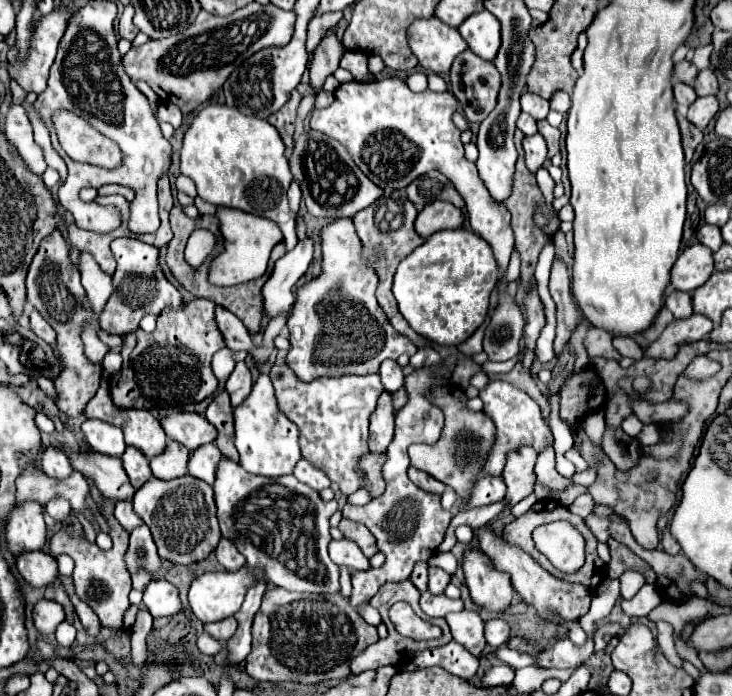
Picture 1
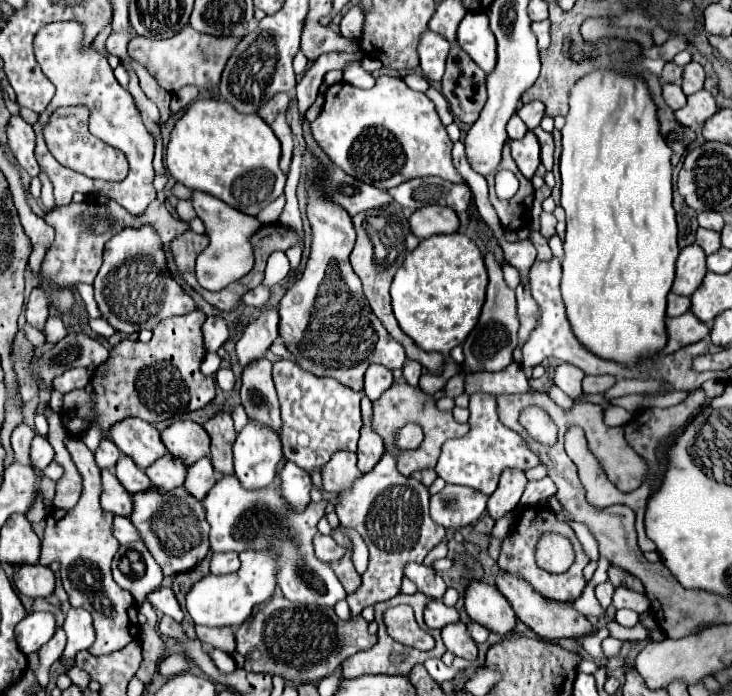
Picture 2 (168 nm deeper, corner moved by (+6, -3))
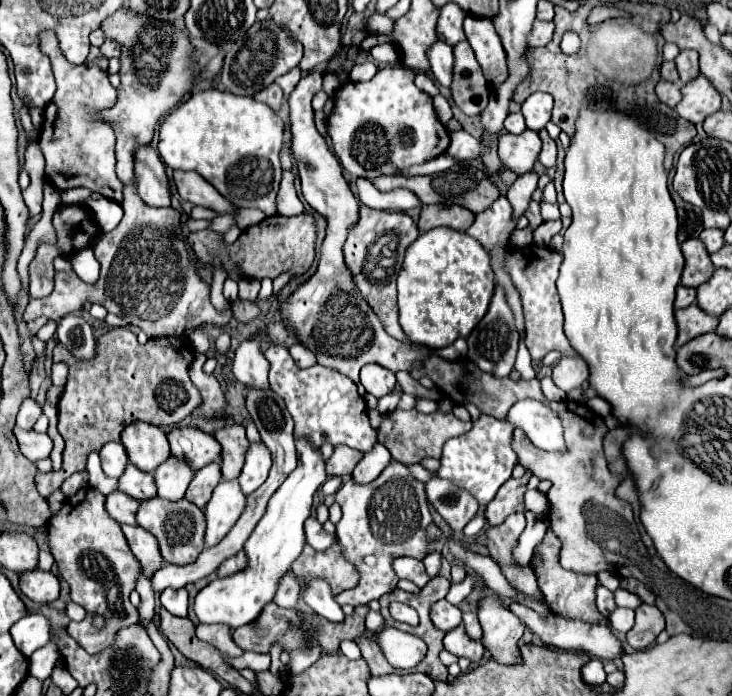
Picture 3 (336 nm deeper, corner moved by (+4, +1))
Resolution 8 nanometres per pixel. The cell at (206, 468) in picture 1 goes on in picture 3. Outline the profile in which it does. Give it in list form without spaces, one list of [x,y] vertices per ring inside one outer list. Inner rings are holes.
[[[219,463],[205,465],[191,479],[191,483],[187,487],[187,493],[185,493],[185,499],[195,503],[197,507],[205,507],[219,481],[221,481],[221,467],[219,467]]]

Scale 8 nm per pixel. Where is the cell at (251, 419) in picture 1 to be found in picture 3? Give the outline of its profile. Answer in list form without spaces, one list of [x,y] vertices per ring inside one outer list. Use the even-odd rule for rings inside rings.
[[[251,443],[245,453],[245,465],[239,475],[239,485],[245,495],[253,493],[259,485],[265,483],[271,469],[271,451],[263,443]]]

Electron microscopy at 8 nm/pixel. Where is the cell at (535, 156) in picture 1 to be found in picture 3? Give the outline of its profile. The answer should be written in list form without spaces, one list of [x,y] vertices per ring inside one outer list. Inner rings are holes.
[[[525,129],[521,135],[503,133],[499,137],[501,163],[511,171],[515,171],[517,175],[533,171],[533,163],[537,161],[539,149],[541,149],[541,139],[531,129]]]

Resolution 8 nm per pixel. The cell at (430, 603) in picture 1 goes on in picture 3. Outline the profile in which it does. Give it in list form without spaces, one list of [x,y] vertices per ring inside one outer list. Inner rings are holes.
[[[441,599],[431,607],[431,621],[437,629],[447,633],[461,623],[461,611],[459,607],[451,605],[447,599]]]

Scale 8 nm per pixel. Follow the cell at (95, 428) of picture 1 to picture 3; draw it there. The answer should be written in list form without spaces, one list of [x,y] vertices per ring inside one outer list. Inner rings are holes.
[[[107,443],[101,447],[99,455],[101,455],[101,467],[103,467],[105,475],[115,477],[115,479],[121,477],[125,465],[129,463],[123,445],[121,443]]]

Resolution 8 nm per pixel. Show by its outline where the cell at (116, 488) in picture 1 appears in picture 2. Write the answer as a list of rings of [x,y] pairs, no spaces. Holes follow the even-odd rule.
[[[101,471],[103,477],[103,495],[101,495],[101,507],[113,515],[131,517],[133,511],[133,497],[123,489],[123,485],[117,481],[117,477],[111,471]]]

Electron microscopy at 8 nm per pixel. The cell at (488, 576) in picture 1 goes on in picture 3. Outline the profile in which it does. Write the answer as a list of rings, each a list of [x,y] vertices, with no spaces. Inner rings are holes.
[[[483,597],[477,607],[479,623],[483,627],[483,645],[489,653],[505,665],[519,661],[517,641],[521,639],[525,625],[515,617],[499,597]]]

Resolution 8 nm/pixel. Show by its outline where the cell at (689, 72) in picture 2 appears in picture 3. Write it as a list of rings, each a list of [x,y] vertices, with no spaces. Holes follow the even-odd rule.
[[[681,51],[675,59],[675,65],[683,83],[689,83],[699,77],[699,59],[695,51]]]

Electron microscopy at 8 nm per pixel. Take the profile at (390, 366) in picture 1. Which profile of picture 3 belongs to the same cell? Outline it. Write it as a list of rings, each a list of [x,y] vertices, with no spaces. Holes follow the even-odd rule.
[[[365,365],[361,369],[361,383],[367,389],[367,393],[371,393],[379,399],[393,391],[395,373],[391,373],[389,369],[383,369],[381,365]]]

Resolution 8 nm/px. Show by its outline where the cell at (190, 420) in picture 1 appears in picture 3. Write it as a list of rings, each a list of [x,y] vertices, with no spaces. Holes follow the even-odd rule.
[[[175,427],[167,433],[167,439],[171,443],[171,453],[187,461],[193,471],[219,461],[221,457],[217,439],[197,427]]]

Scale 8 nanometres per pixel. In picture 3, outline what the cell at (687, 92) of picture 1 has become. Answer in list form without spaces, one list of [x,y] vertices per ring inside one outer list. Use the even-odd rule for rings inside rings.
[[[659,81],[655,91],[657,91],[657,97],[659,97],[665,105],[669,105],[669,107],[675,107],[677,101],[683,97],[683,95],[681,95],[681,87],[679,87],[679,83]]]

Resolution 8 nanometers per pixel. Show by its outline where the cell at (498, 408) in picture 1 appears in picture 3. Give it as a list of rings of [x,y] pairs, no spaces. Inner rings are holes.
[[[481,413],[479,419],[473,421],[469,433],[449,439],[443,445],[441,469],[437,471],[437,475],[455,481],[459,487],[467,489],[473,497],[477,497],[481,505],[487,505],[495,497],[497,489],[511,477],[513,467],[519,463],[519,457],[513,451],[511,443],[513,443],[513,429],[503,421],[497,421],[495,417]]]

